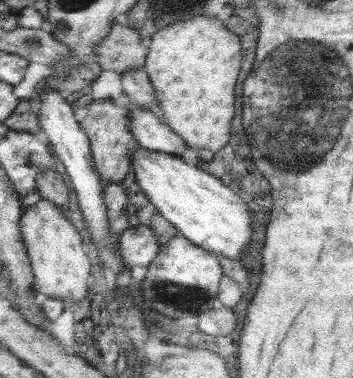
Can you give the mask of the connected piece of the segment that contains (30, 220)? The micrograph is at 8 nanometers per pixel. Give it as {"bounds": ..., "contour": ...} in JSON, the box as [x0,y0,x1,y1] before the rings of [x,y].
{"bounds":[19,169,90,303],"contour":[[[54,169],[40,171],[35,185],[41,199],[35,205],[27,206],[19,219],[19,237],[29,261],[32,289],[36,295],[43,294],[61,301],[67,301],[65,299],[69,297],[70,303],[80,302],[90,285],[90,263],[84,255],[79,233],[64,216],[69,189]]]}

